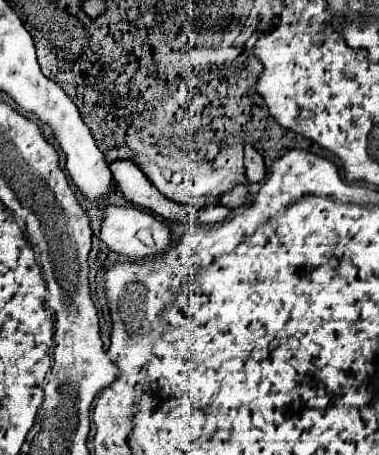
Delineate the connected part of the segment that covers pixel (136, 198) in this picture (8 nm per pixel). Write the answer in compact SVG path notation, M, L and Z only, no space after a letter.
M114 160L108 166L112 170L116 188L132 204L148 208L148 210L152 210L154 214L158 214L158 216L162 216L166 220L174 220L174 208L188 208L188 210L192 210L190 206L184 206L180 202L172 202L172 200L164 198L150 184L150 180L144 176L144 172L132 160Z

